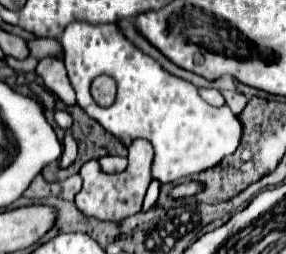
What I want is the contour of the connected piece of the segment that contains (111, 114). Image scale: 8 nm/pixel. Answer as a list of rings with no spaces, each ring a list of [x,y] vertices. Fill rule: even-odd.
[[[70,24],[60,42],[64,46],[64,64],[78,104],[90,118],[98,120],[126,146],[132,142],[132,138],[146,138],[152,142],[152,176],[160,182],[174,182],[190,176],[182,174],[186,170],[202,172],[212,168],[238,148],[242,126],[236,114],[228,106],[214,108],[206,104],[198,96],[194,84],[164,70],[152,56],[144,54],[136,44],[132,44],[122,34],[118,24]],[[100,74],[112,76],[118,84],[116,100],[108,108],[98,106],[90,94],[90,84]]]

